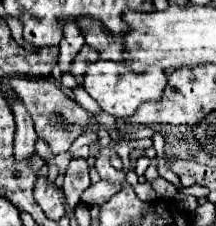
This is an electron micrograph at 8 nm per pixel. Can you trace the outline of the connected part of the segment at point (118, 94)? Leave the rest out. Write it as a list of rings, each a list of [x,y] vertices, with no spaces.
[[[100,59],[100,61],[90,63],[86,67],[82,87],[98,101],[98,105],[106,113],[114,115],[116,119],[124,119],[124,117],[132,117],[142,103],[162,99],[162,93],[164,93],[164,87],[166,87],[166,73],[160,71],[158,67],[150,67],[144,73],[134,73],[134,71],[128,71],[128,69],[122,71],[122,65],[118,65],[114,61],[102,61]]]

